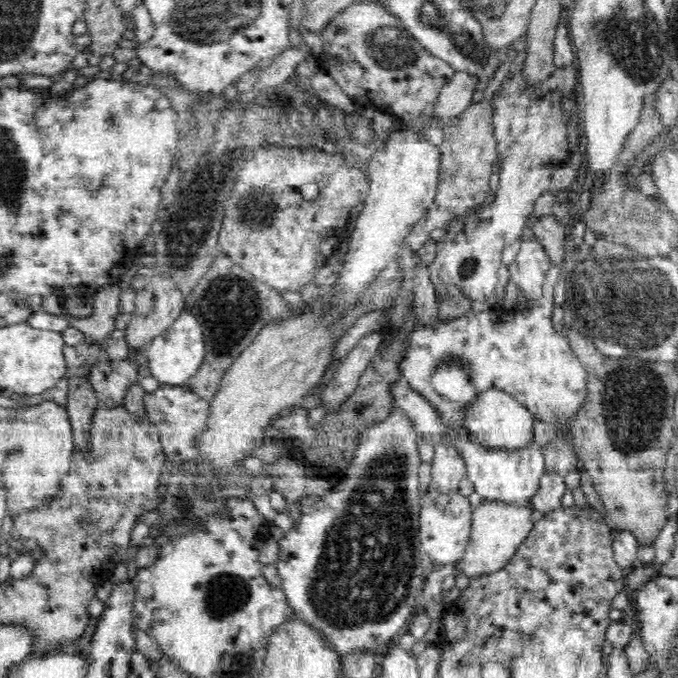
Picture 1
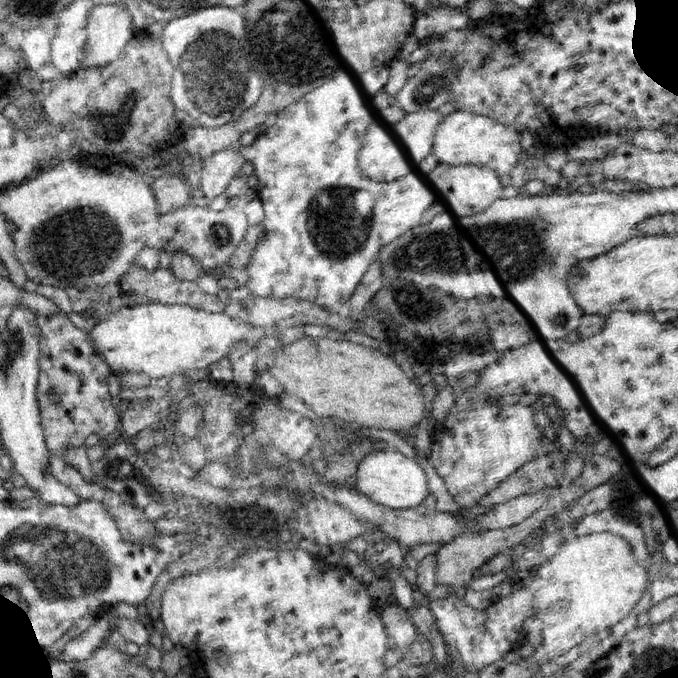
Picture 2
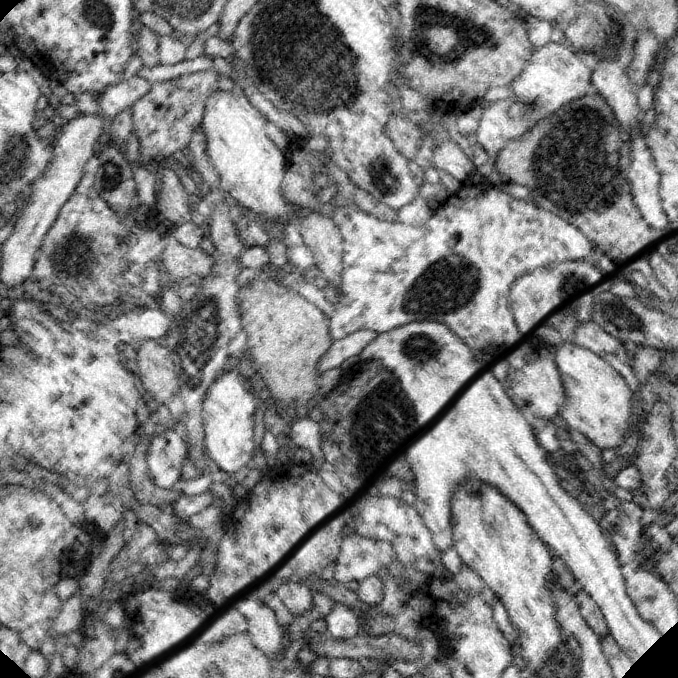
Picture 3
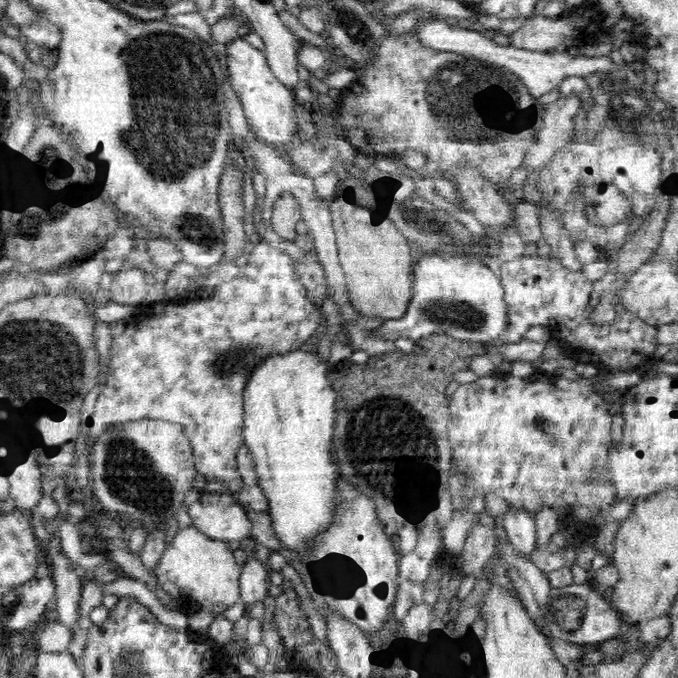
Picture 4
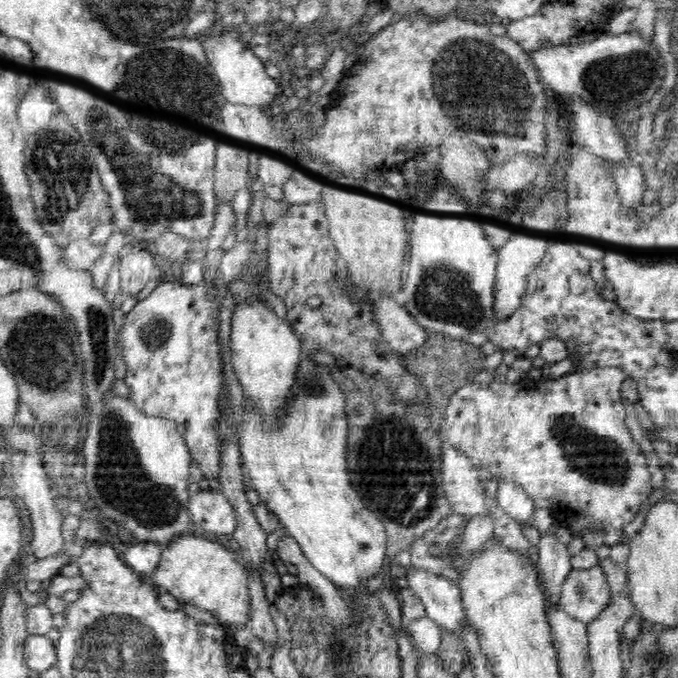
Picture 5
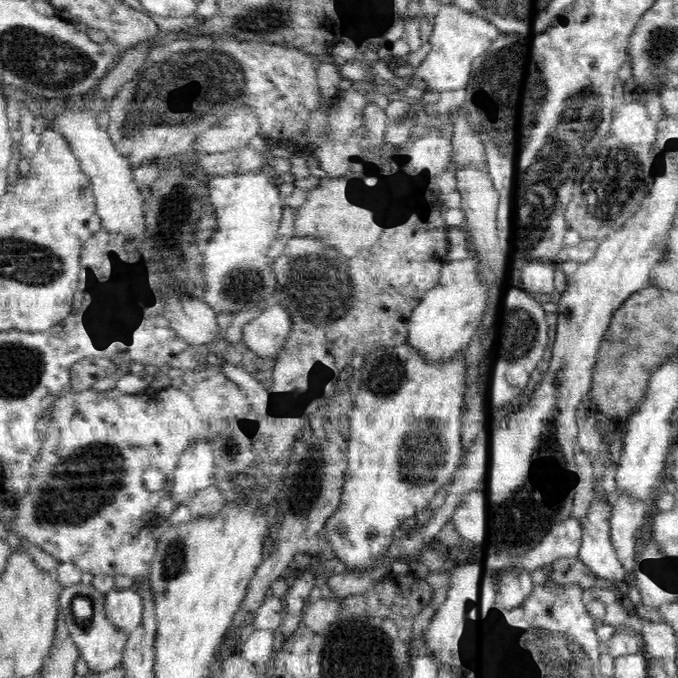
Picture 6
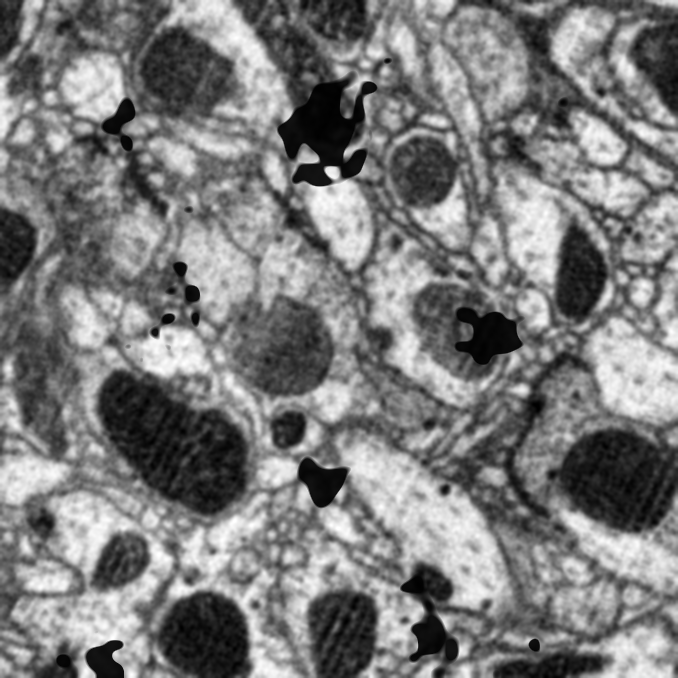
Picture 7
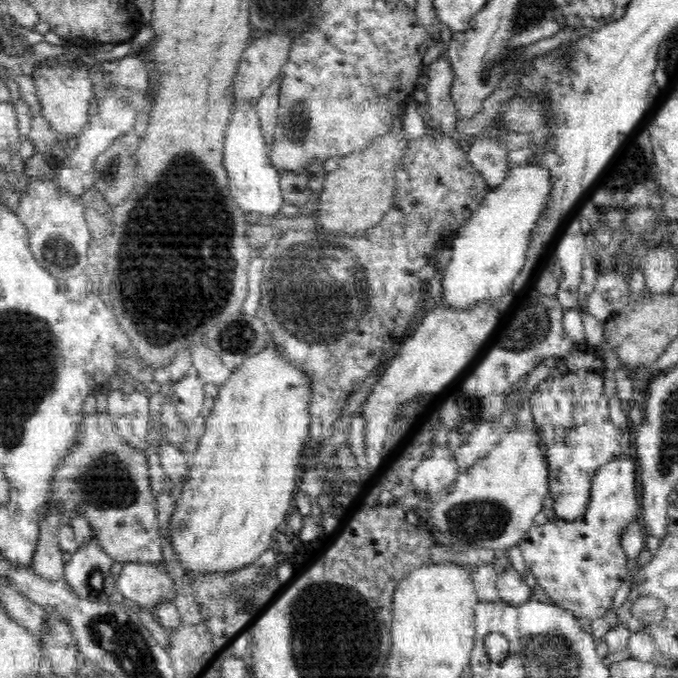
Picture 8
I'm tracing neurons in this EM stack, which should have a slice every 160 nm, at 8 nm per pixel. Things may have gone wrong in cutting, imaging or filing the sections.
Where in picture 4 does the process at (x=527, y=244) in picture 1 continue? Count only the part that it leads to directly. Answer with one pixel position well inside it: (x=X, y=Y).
(x=128, y=285)

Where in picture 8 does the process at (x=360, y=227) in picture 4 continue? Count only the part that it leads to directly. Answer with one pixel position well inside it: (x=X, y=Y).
(x=356, y=197)

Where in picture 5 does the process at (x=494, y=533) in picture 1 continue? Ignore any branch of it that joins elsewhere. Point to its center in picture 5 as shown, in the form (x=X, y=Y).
(x=197, y=571)

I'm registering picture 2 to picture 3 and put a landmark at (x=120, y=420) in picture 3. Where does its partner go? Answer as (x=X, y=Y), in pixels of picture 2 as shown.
(x=321, y=586)

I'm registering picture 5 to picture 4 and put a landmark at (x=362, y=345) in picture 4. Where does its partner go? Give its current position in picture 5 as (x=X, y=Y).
(x=359, y=343)

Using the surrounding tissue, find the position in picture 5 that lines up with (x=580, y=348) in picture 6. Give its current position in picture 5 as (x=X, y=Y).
(x=87, y=350)

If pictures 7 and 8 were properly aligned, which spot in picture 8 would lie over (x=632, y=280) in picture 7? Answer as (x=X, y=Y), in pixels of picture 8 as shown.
(x=518, y=564)

